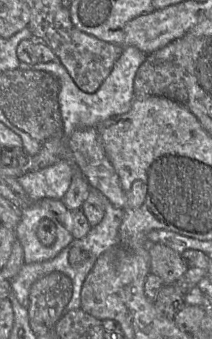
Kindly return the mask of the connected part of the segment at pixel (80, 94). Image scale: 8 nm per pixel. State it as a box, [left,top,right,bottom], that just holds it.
[20,47,147,139]

